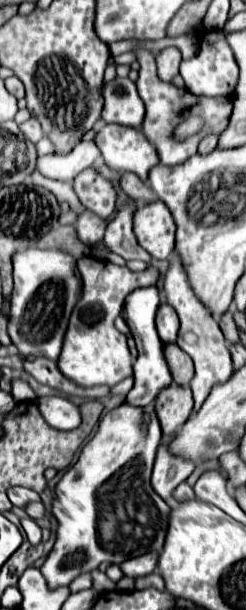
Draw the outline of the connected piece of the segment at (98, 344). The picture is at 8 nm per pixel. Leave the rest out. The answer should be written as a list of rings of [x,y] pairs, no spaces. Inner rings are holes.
[[[96,256],[80,258],[78,270],[82,276],[82,296],[72,310],[58,368],[78,386],[116,386],[124,378],[132,376],[132,358],[126,336],[114,328],[114,320],[120,316],[124,298],[134,288],[156,284],[160,272],[154,266],[148,266],[142,272],[132,272],[128,266],[116,266],[108,260],[98,260]]]

